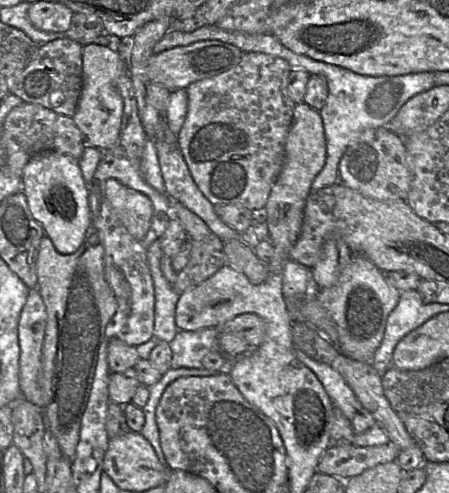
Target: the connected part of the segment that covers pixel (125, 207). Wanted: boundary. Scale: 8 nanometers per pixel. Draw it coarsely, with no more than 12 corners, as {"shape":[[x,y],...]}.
{"shape":[[115,178],[105,195],[127,231],[142,241],[151,201]]}

